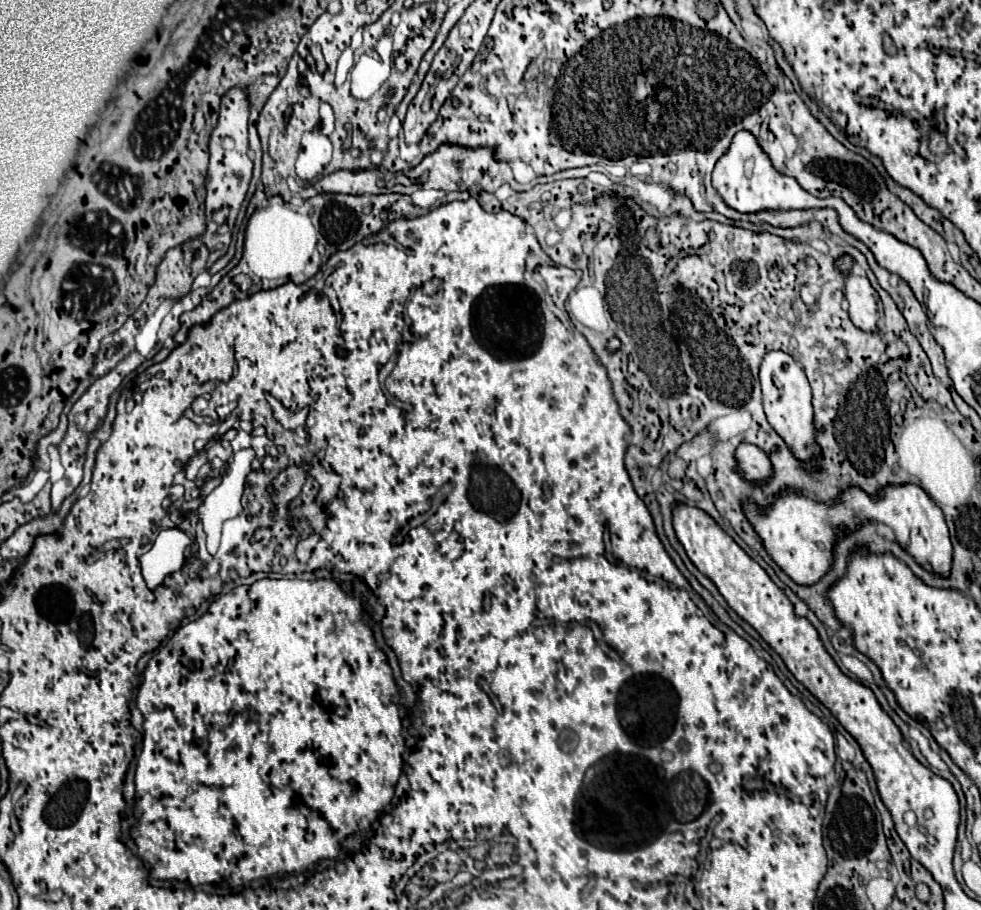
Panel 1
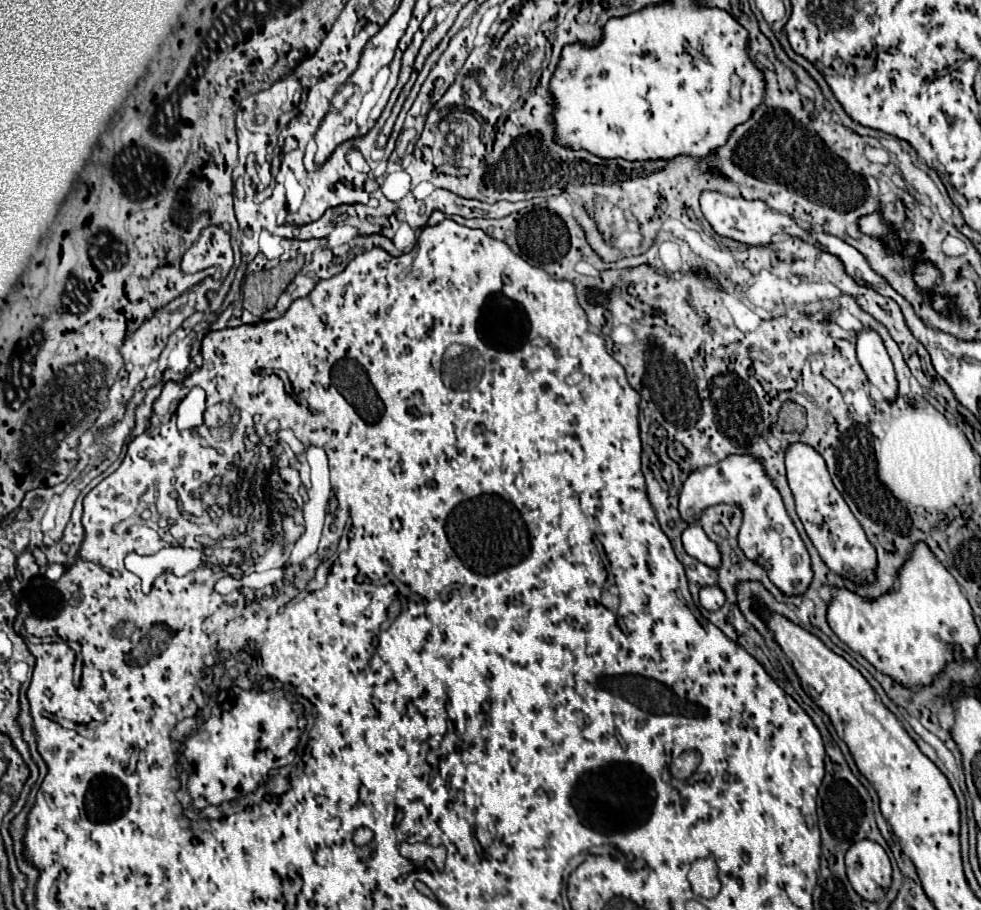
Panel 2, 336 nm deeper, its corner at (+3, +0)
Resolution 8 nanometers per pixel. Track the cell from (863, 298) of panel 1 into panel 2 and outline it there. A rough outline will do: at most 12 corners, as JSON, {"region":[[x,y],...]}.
{"region":[[859,332],[857,358],[887,402],[897,396],[891,358],[877,332]]}

